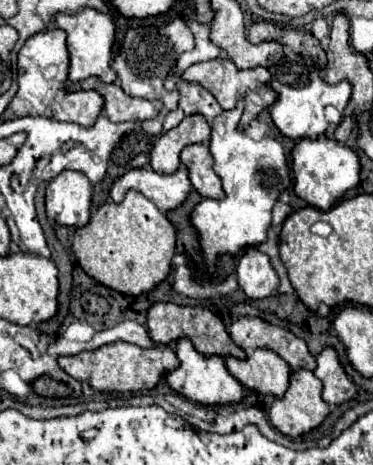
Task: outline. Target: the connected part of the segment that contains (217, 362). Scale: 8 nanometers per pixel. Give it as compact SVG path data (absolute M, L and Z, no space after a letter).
M180 338L176 342L176 356L180 360L180 366L172 372L166 372L164 378L170 384L174 392L180 396L198 402L198 404L230 404L230 402L240 402L242 400L242 384L226 370L224 358L220 356L204 356L196 352L192 342L188 338Z

